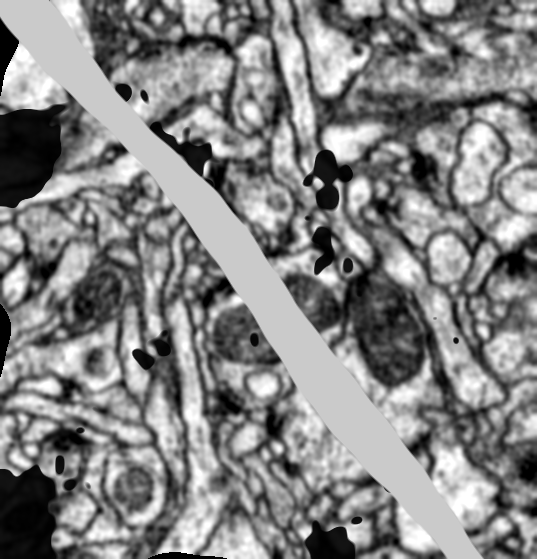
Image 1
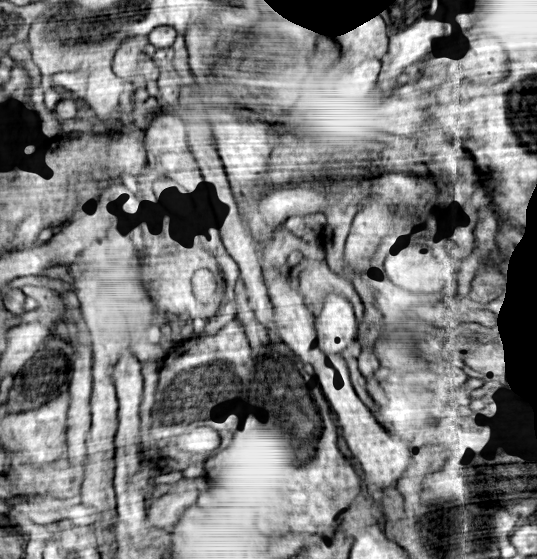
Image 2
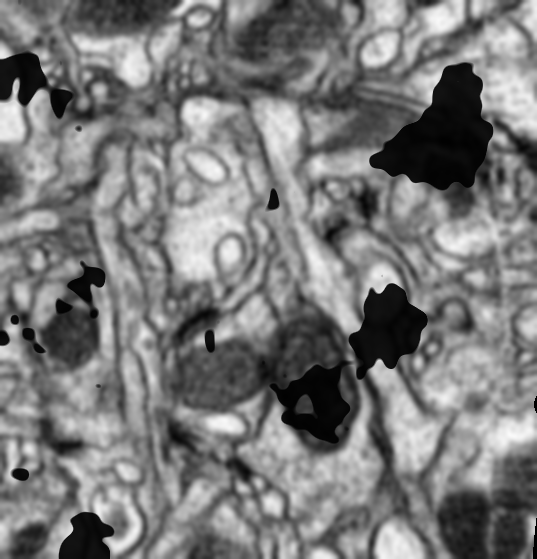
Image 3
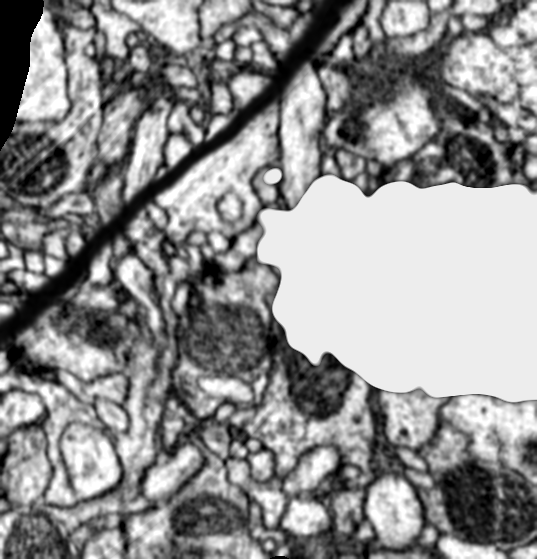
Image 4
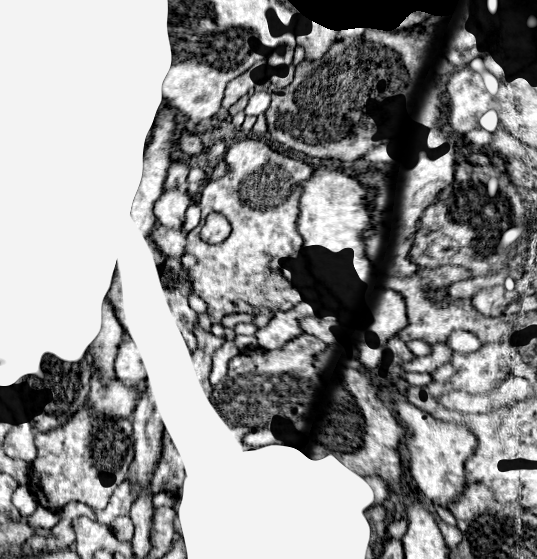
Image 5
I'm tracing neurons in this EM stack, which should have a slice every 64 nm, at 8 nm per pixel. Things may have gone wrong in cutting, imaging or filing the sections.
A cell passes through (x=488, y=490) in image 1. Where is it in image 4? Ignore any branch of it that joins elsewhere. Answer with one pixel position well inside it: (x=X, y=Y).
(x=393, y=509)

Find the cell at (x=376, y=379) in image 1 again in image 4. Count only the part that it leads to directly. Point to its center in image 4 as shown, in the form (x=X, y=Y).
(x=317, y=391)

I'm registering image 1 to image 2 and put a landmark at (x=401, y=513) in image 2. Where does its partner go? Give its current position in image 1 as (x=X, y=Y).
(x=488, y=440)

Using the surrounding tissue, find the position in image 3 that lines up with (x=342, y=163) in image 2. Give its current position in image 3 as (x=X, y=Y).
(x=374, y=128)

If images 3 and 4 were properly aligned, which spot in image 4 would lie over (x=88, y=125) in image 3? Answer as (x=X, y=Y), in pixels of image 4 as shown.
(x=129, y=97)

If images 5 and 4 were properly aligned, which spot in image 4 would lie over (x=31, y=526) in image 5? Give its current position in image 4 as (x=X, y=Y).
(x=2, y=386)

